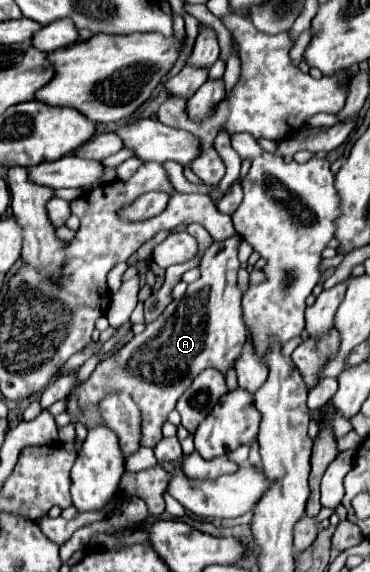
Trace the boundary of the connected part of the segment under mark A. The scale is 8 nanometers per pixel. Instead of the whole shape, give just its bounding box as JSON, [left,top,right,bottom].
[75,235,247,447]

